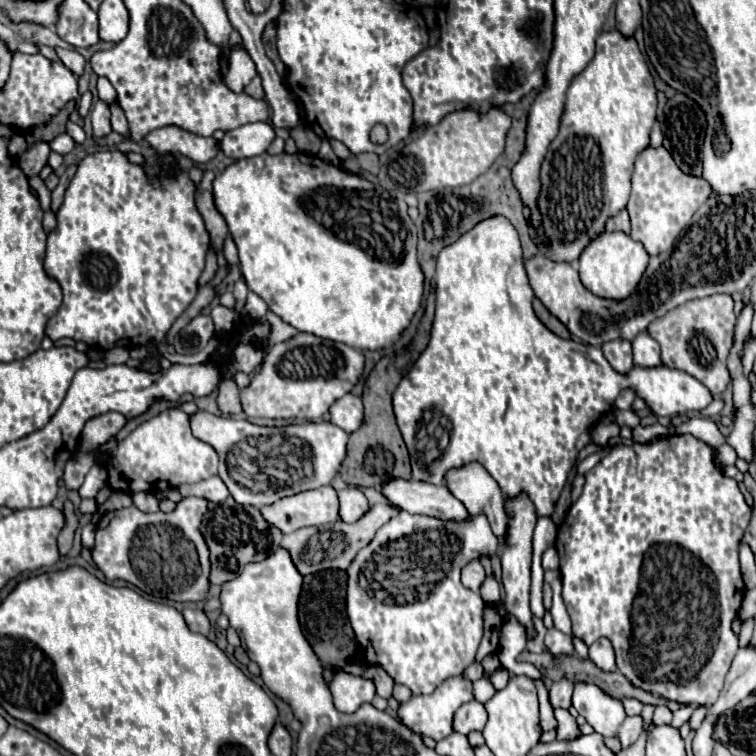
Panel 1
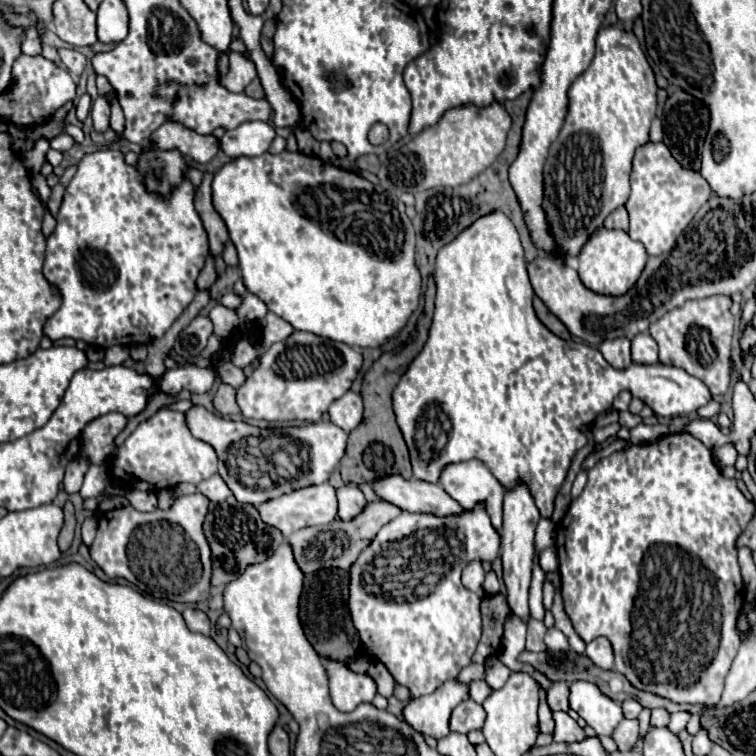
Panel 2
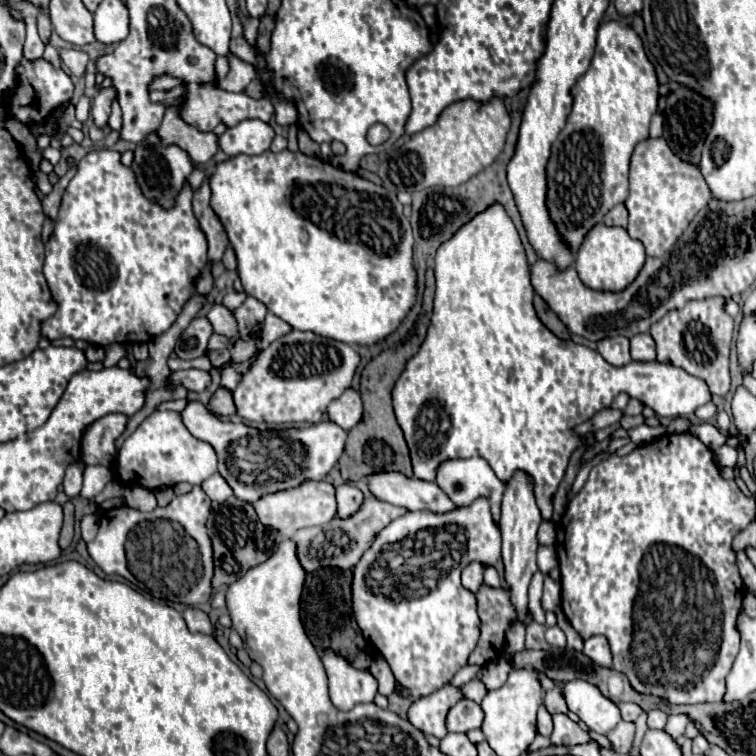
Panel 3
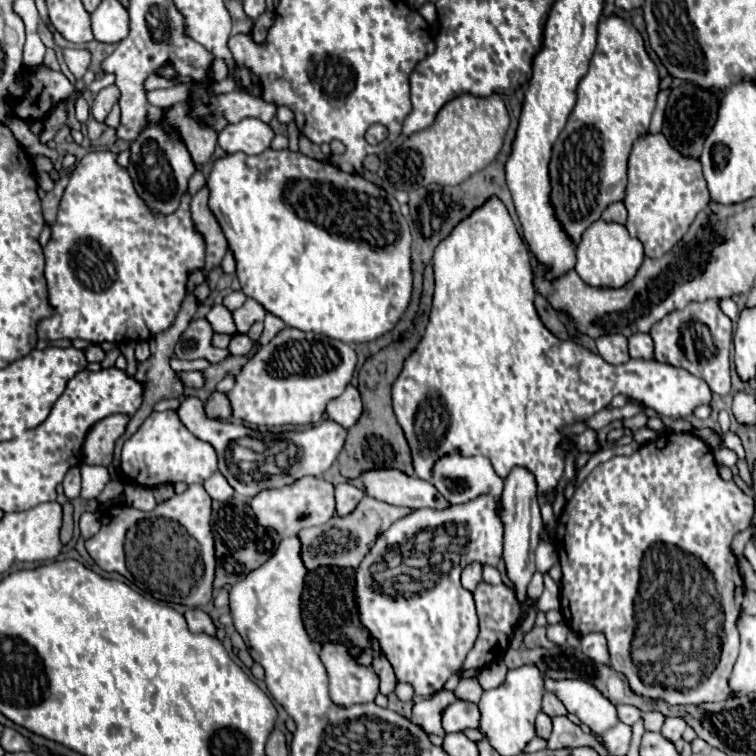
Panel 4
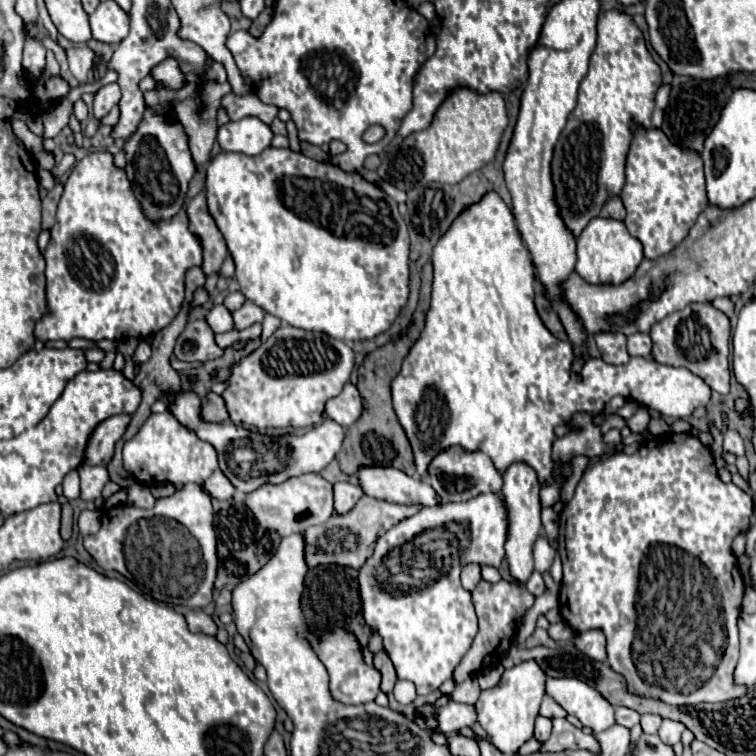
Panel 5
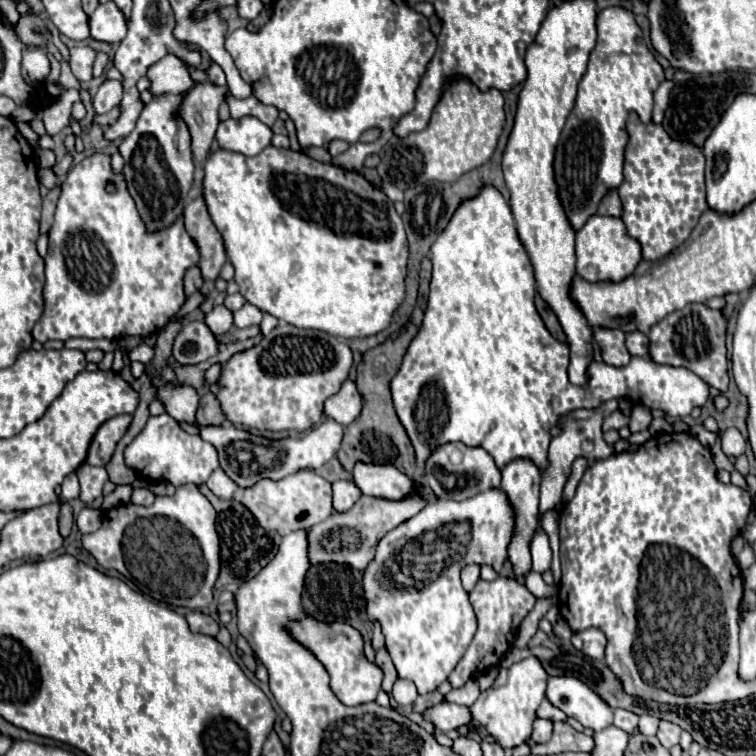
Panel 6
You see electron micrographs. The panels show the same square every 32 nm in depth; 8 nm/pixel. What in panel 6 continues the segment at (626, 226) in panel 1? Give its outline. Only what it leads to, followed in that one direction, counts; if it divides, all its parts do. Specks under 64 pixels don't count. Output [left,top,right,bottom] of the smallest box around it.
[598,188,622,216]

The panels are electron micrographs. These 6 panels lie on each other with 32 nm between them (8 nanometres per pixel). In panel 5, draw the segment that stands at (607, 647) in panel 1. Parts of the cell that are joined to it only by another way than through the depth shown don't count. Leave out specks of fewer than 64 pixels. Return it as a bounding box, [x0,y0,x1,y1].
[574,630,606,660]

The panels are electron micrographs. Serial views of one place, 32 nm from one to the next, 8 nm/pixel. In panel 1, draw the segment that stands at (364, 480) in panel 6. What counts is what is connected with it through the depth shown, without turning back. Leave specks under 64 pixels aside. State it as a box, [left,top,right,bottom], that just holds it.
[380,478,468,520]

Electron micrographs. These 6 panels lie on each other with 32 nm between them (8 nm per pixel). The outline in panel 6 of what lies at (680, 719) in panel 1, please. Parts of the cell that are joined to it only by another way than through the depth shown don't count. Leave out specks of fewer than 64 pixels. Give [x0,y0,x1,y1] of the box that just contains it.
[656,722,680,748]

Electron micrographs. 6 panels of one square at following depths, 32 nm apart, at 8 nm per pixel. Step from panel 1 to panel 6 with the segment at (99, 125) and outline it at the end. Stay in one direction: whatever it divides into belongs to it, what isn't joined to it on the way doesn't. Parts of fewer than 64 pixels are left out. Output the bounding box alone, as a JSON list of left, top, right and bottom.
[94,80,124,114]

